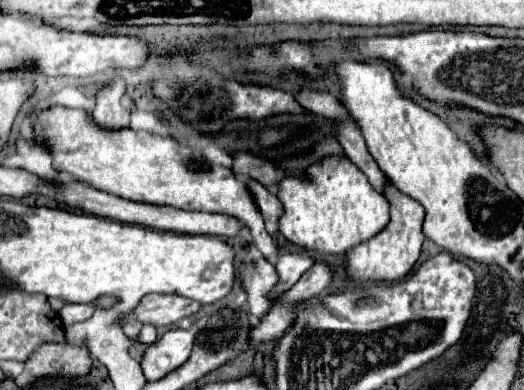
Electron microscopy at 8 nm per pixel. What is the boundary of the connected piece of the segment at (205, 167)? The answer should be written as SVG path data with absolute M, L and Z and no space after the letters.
M49 106L41 110L33 122L33 132L43 140L45 150L51 154L53 168L65 176L133 202L235 216L251 230L253 242L265 260L279 250L277 240L267 234L263 218L243 180L237 180L231 168L213 166L213 162L197 150L177 144L173 136L135 132L131 128L103 130L89 120L85 110L71 110L65 106Z

